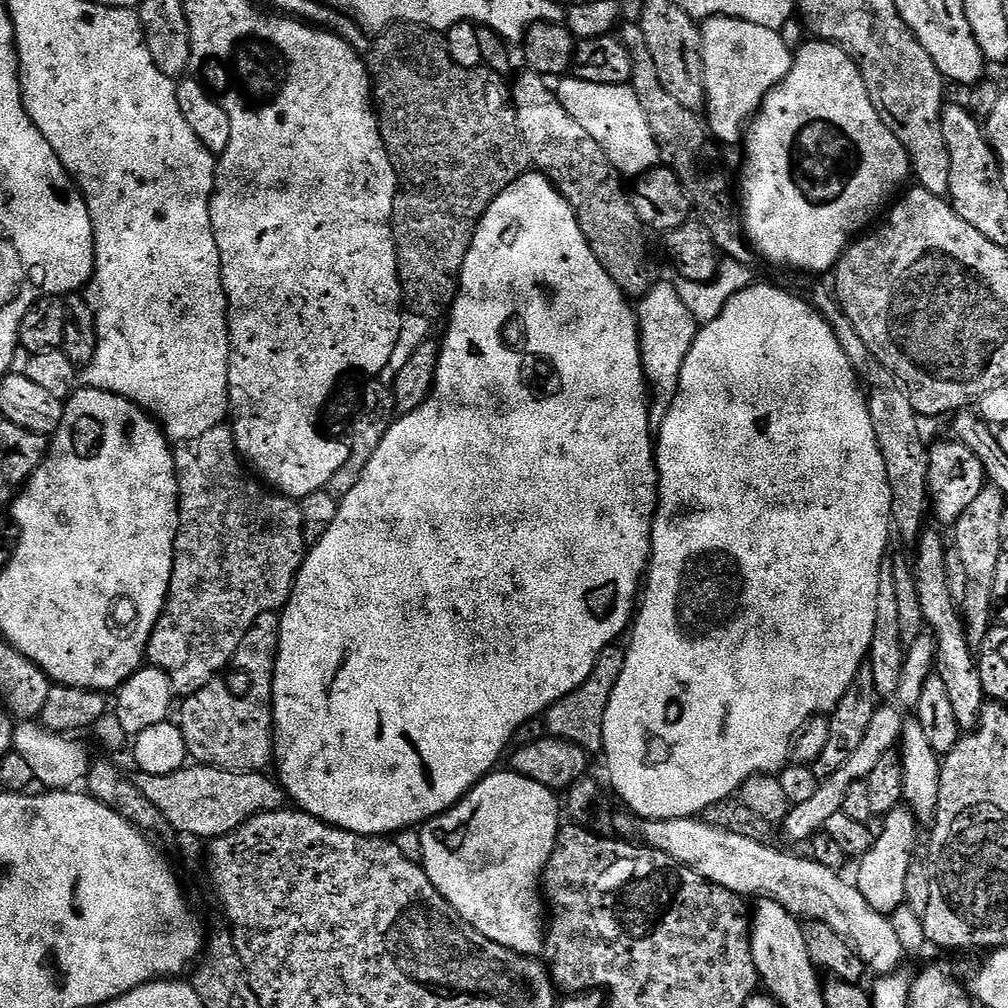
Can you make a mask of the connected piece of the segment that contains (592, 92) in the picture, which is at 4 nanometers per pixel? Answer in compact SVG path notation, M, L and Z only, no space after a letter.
M564 78L559 83L558 95L562 106L566 106L574 122L578 122L578 126L582 126L582 130L586 130L586 134L590 134L598 146L602 146L608 161L621 177L635 178L661 163L660 150L652 137L650 124L641 103L635 98L616 100L618 89L614 86L591 84L575 78Z

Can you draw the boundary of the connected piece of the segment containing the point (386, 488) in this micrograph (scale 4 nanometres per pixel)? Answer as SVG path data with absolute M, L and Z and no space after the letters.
M525 171L508 189L492 203L476 227L470 250L464 259L460 271L460 286L456 290L456 298L447 317L448 329L444 332L444 340L439 341L440 361L436 371L436 385L428 395L428 401L418 410L405 412L392 425L382 438L378 450L366 462L354 490L346 494L340 501L338 518L334 518L334 526L322 534L317 544L307 549L304 564L296 576L296 585L292 587L292 597L279 613L280 641L276 655L276 668L272 672L272 738L274 741L274 769L278 783L284 790L285 797L299 811L308 812L322 822L332 824L354 834L363 836L391 837L391 832L404 832L407 828L415 829L425 822L441 816L447 808L453 808L470 789L489 775L497 767L500 755L509 751L508 743L513 743L518 726L543 717L554 702L558 702L566 694L570 694L594 670L594 662L598 662L598 654L610 644L615 644L620 635L629 631L638 608L638 597L642 592L642 581L645 579L652 554L652 519L656 517L656 501L658 499L658 477L656 475L656 453L654 451L654 424L648 421L650 412L650 389L644 378L642 354L640 353L640 326L637 313L630 305L629 297L606 274L606 270L594 258L594 250L586 242L582 230L576 221L570 202L566 202L557 188L540 175L539 171Z

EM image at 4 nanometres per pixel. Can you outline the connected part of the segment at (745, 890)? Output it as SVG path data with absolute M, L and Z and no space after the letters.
M635 815L620 816L616 820L616 828L621 837L632 838L637 832L641 836L647 847L657 851L665 852L674 862L694 870L702 878L706 878L711 884L722 886L726 890L735 892L738 896L745 898L769 898L778 902L782 907L791 912L797 918L807 918L808 920L820 920L830 930L834 930L842 938L846 938L848 943L856 949L856 953L864 959L865 965L872 968L876 974L892 974L903 962L906 956L906 949L902 942L898 942L898 934L894 934L894 926L887 915L879 913L866 902L862 894L856 888L851 879L843 880L841 873L834 869L818 863L807 855L795 856L792 852L783 852L780 848L771 848L768 844L763 844L756 836L743 836L737 832L730 832L726 828L715 828L704 823L700 818L689 818L686 820L646 820L637 819Z

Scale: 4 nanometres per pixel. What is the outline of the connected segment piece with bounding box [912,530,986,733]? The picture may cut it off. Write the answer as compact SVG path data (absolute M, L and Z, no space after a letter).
M925 530L920 533L920 542L915 545L916 560L912 564L912 573L918 586L918 599L922 605L922 614L927 631L936 641L935 675L942 678L950 697L954 714L958 718L961 733L973 732L978 726L978 718L982 714L985 702L982 690L982 674L978 674L976 652L968 643L968 635L964 630L964 618L961 609L950 596L949 583L946 580L946 554L949 545L944 544L944 536L940 532Z

